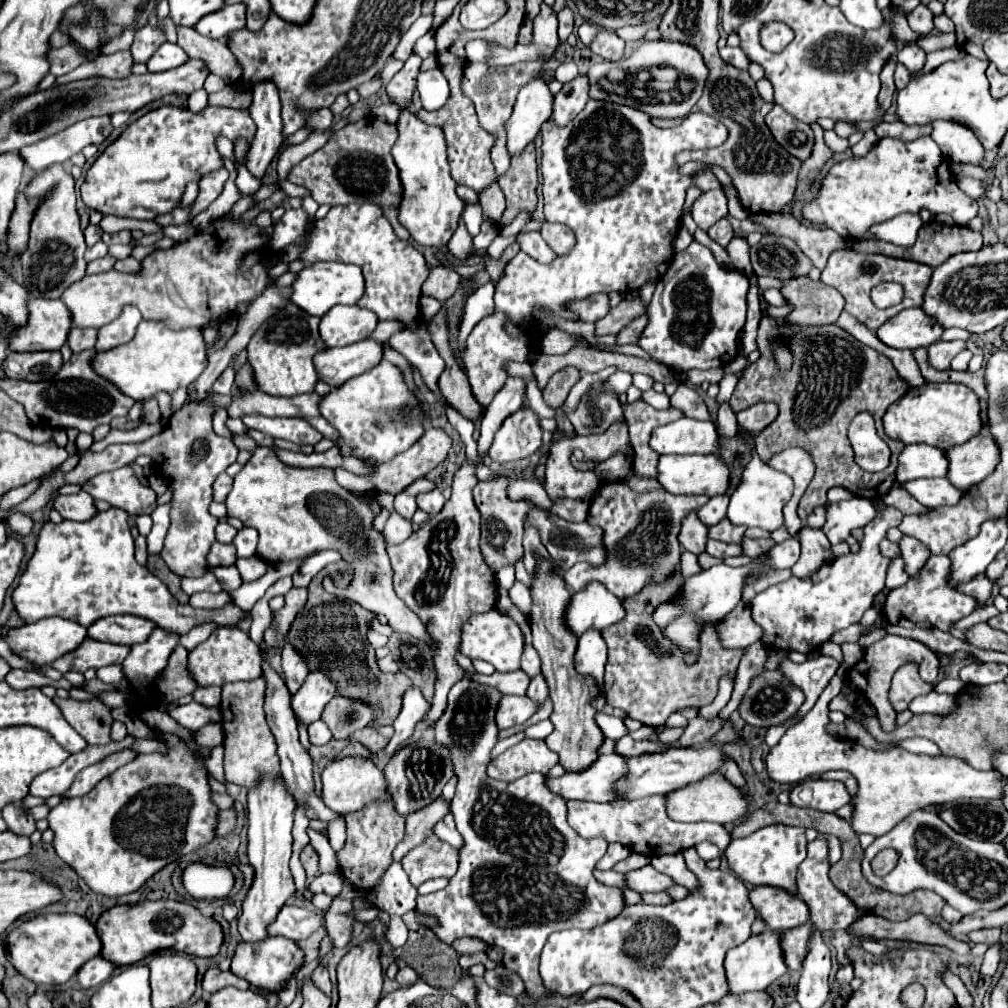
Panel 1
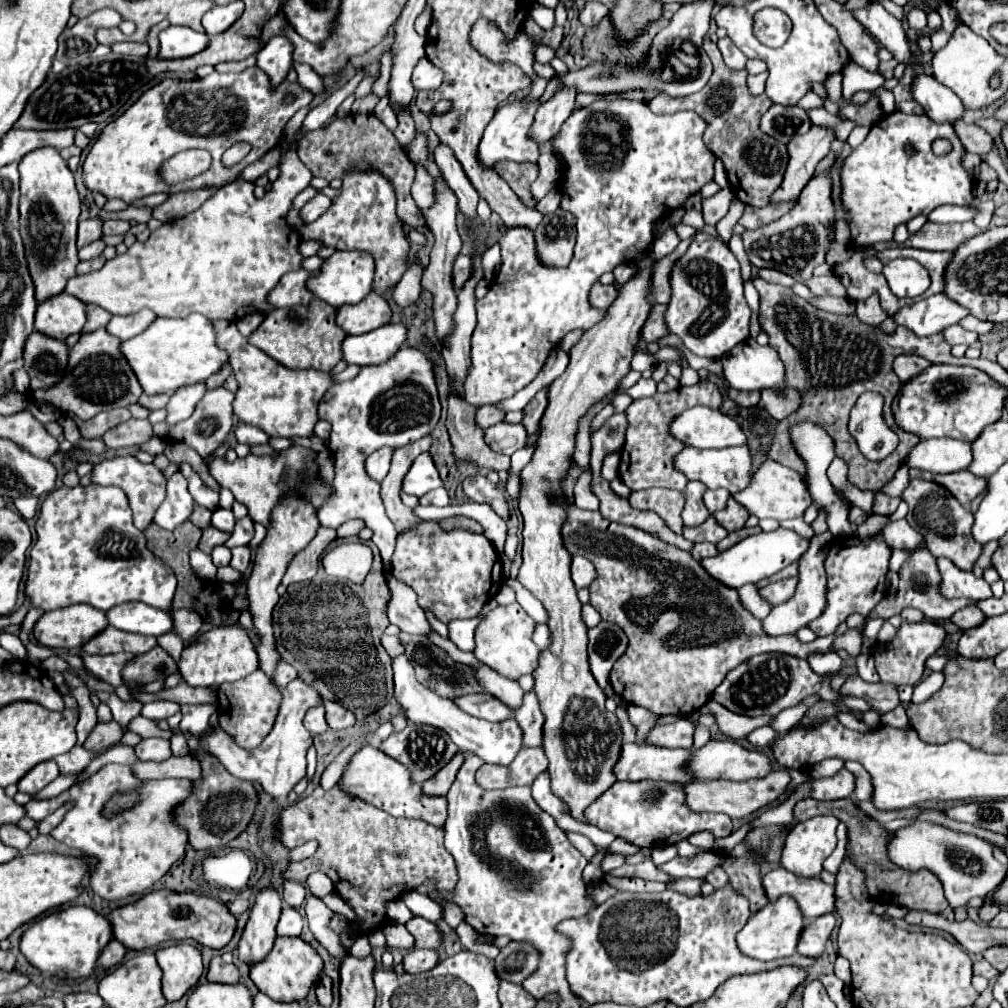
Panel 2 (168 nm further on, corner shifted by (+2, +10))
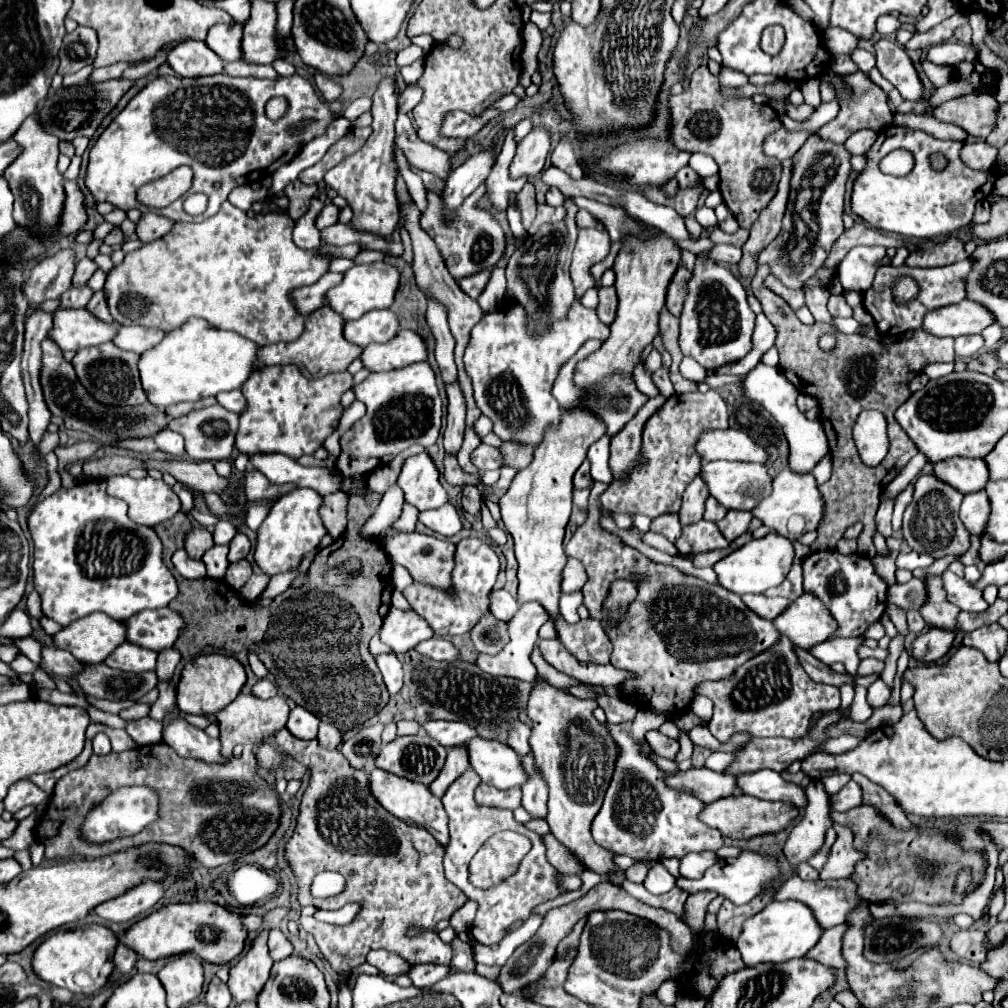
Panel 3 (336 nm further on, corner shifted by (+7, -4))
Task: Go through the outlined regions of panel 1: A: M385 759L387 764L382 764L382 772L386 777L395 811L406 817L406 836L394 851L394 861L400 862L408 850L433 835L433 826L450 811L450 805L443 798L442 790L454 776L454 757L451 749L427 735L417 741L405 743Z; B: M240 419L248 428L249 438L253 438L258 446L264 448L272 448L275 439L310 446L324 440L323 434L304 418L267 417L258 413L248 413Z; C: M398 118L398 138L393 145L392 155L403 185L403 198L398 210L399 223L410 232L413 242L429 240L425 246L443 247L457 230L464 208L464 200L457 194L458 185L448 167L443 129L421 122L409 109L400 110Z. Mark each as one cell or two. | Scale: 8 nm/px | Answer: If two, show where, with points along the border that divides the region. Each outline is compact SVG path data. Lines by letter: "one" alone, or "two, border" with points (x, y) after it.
A: two, border (441, 796), (437, 796), (426, 805), (411, 811), (405, 816)
B: two, border (248, 429), (257, 429), (274, 439)
C: one

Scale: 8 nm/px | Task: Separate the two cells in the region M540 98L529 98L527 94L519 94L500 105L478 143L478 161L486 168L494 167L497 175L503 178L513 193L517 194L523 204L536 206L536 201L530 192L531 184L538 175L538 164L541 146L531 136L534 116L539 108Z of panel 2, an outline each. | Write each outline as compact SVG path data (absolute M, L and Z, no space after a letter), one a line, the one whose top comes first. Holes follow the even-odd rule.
M519 94L500 105L478 143L478 161L486 168L492 168L499 161L534 162L539 159L541 146L531 136L534 116L539 108L540 98L529 98L527 94Z
M499 161L494 165L497 175L503 178L523 204L536 206L530 192L531 184L538 175L538 164L534 162Z

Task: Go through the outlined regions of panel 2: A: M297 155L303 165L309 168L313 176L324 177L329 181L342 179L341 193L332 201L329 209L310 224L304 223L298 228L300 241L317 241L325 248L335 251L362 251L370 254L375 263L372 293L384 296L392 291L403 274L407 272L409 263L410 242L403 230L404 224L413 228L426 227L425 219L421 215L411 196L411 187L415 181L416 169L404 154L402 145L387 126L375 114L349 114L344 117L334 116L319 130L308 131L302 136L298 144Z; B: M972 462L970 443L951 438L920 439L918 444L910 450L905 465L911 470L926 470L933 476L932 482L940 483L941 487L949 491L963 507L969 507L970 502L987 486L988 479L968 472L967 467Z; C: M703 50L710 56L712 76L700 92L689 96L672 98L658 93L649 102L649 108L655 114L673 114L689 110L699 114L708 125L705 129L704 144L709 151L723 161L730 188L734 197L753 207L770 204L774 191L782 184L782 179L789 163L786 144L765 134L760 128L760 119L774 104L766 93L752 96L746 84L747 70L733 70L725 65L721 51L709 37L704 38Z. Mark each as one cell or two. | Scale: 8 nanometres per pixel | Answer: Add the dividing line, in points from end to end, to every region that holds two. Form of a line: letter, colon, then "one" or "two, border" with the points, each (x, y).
A: two, border (342, 179), (351, 170), (371, 168), (380, 172), (392, 186), (395, 213), (404, 223)
B: two, border (966, 469), (938, 473), (933, 476)
C: one

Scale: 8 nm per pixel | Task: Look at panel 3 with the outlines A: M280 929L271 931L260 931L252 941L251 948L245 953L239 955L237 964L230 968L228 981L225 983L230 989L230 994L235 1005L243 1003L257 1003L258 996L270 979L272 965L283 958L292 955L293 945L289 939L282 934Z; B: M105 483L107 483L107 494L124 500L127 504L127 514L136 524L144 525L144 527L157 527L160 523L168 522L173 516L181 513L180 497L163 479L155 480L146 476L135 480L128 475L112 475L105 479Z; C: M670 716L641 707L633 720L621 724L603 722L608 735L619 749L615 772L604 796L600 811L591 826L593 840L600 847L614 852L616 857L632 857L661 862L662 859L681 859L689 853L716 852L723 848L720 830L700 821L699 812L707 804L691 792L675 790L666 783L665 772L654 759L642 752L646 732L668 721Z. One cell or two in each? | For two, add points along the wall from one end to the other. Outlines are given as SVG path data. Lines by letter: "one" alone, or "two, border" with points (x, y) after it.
A: two, border (269, 931), (266, 945), (269, 957), (273, 962)
B: one
C: one

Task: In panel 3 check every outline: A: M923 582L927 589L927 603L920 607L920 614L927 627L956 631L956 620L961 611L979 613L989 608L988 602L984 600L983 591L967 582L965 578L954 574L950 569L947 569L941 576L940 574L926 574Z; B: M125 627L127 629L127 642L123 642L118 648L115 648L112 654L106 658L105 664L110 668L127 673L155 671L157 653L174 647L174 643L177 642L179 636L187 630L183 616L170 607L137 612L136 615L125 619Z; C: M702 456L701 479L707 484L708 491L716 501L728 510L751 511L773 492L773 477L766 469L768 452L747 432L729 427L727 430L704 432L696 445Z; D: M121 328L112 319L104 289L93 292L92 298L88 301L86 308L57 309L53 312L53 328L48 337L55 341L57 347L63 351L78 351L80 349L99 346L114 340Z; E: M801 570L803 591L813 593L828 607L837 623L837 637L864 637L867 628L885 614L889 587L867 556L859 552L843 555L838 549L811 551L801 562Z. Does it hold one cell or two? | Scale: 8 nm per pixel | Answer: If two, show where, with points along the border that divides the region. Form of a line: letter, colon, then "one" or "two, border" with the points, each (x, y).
A: two, border (941, 574), (946, 597), (960, 611)
B: two, border (127, 642), (129, 641), (157, 652)
C: two, border (703, 463), (725, 459), (764, 464)
D: two, border (85, 308), (99, 319), (108, 323), (114, 323)
E: one

